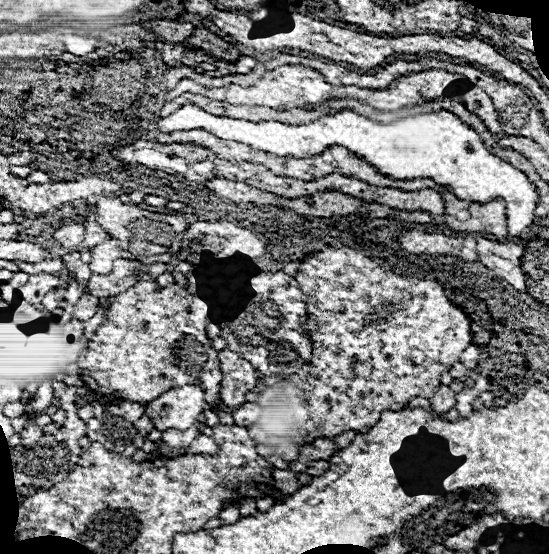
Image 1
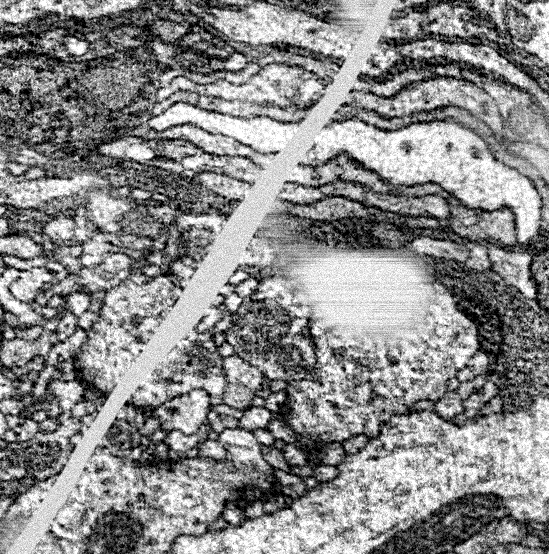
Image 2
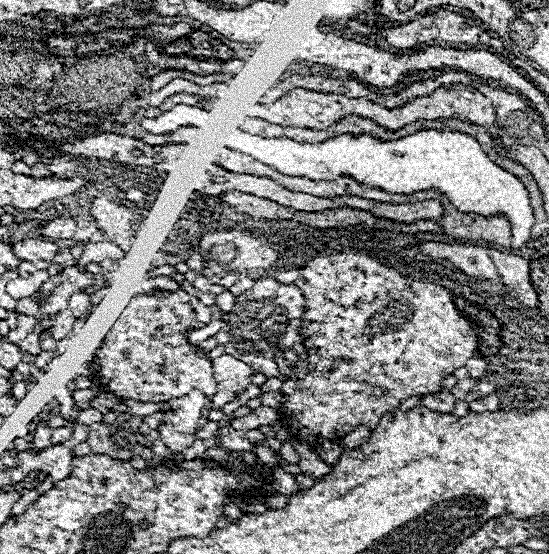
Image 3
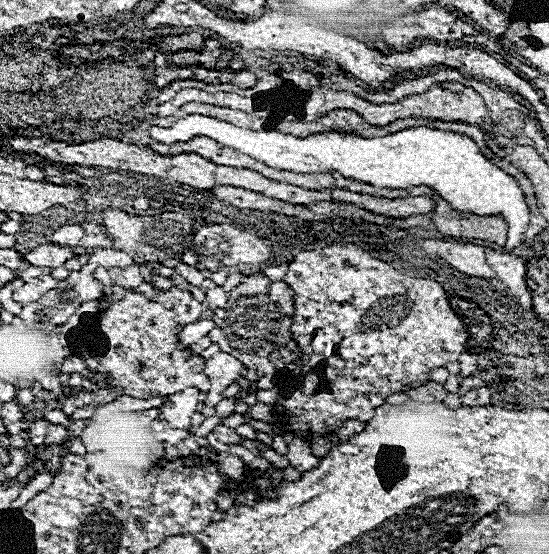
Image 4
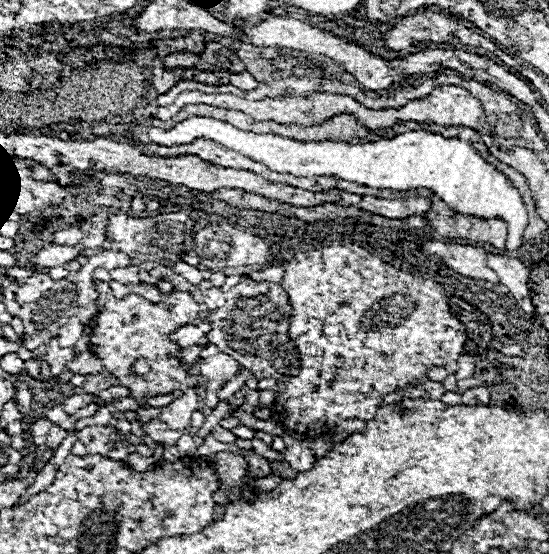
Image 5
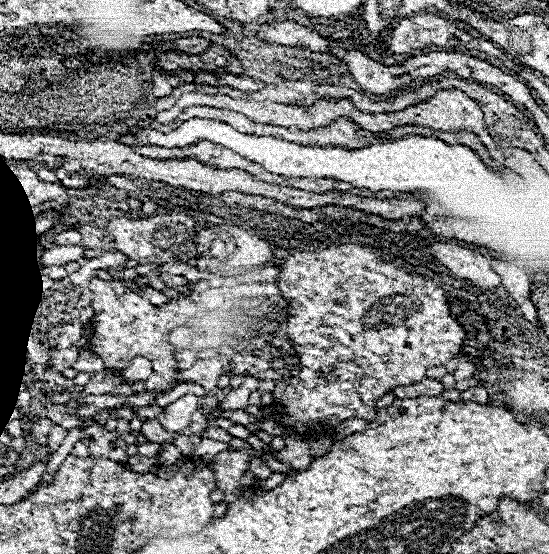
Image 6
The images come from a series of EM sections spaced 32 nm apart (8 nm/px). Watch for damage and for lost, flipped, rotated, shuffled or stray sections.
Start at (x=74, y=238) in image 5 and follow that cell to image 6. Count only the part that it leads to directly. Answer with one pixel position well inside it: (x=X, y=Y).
(x=72, y=237)

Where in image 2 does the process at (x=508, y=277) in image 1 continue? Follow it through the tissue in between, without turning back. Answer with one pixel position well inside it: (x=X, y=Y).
(x=515, y=268)

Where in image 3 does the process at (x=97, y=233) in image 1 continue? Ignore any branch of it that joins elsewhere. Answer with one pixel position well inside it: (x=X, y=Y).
(x=86, y=231)

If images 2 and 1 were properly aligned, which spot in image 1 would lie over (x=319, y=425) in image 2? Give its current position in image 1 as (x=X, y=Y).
(x=311, y=420)

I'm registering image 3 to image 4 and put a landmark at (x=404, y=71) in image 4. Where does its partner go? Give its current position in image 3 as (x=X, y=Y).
(x=413, y=78)

